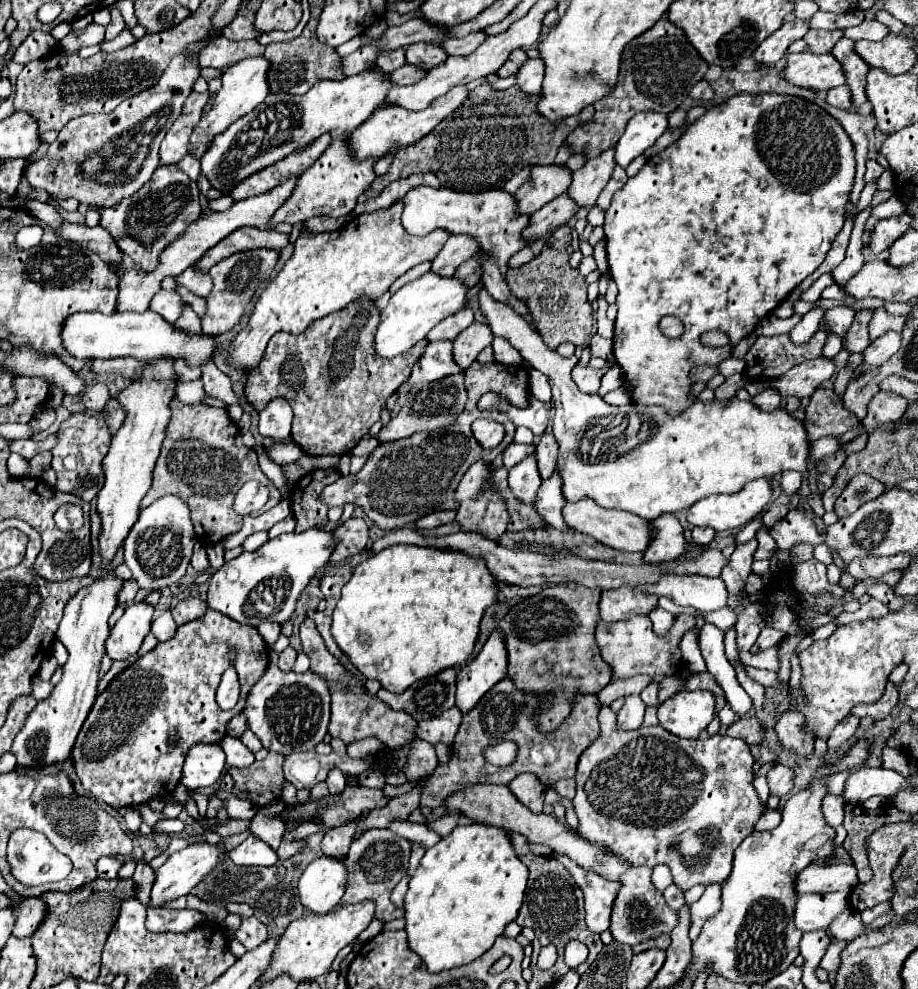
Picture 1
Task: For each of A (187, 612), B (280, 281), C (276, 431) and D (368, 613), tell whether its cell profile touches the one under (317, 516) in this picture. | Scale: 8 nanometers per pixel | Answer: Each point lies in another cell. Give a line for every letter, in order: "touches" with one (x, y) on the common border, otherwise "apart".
A: apart
B: apart
C: apart
D: apart

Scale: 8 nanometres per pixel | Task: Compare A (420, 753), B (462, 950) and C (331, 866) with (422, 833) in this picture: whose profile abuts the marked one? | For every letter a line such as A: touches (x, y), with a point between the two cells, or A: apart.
A: apart
B: touches (435, 844)
C: apart

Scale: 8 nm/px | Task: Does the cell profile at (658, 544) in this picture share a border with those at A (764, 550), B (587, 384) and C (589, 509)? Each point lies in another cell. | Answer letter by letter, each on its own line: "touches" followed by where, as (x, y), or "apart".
A: apart
B: apart
C: touches (652, 537)

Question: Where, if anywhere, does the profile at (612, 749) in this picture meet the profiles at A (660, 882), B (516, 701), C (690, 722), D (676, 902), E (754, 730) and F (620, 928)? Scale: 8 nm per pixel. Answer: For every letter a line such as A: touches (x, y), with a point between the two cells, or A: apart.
A: touches (668, 868)
B: touches (591, 742)
C: touches (675, 734)
D: touches (678, 887)
E: touches (737, 735)
F: touches (642, 865)

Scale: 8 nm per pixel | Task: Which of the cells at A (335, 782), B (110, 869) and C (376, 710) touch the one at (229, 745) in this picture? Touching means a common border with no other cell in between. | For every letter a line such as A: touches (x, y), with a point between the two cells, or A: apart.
A: apart
B: apart
C: apart

